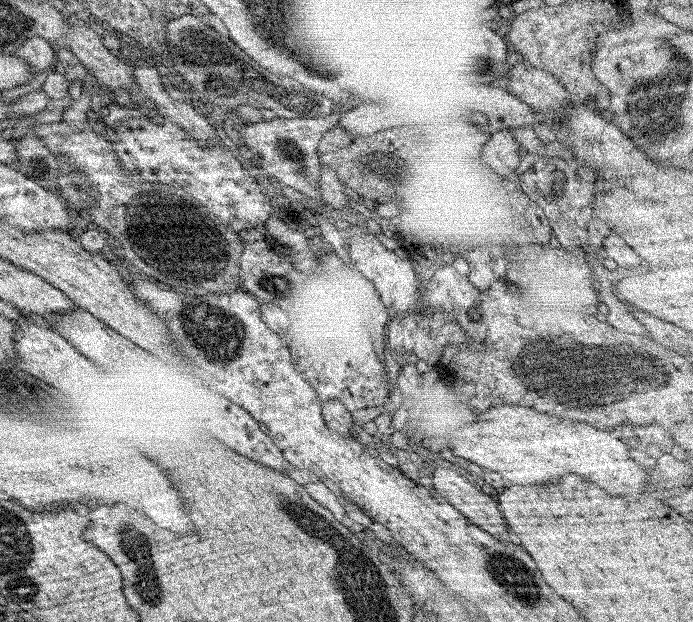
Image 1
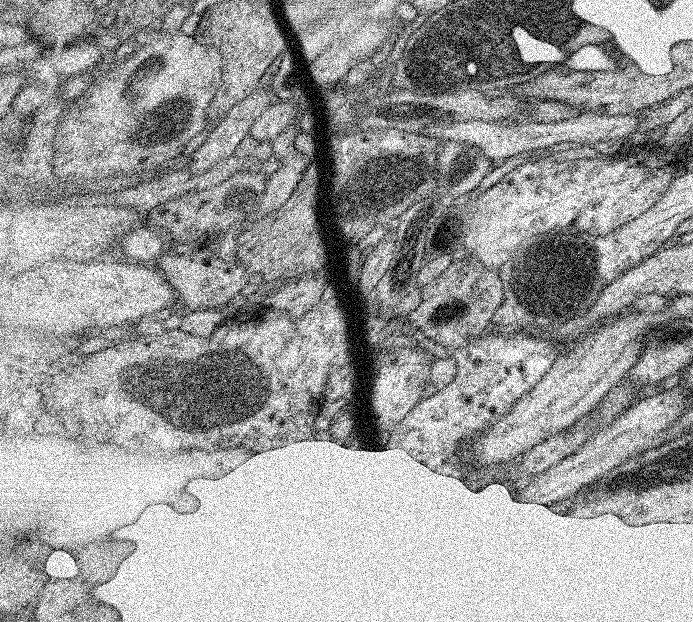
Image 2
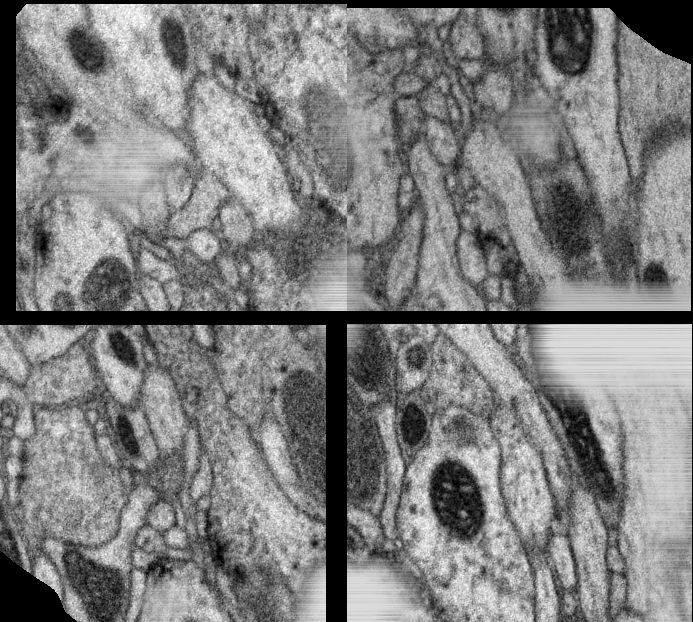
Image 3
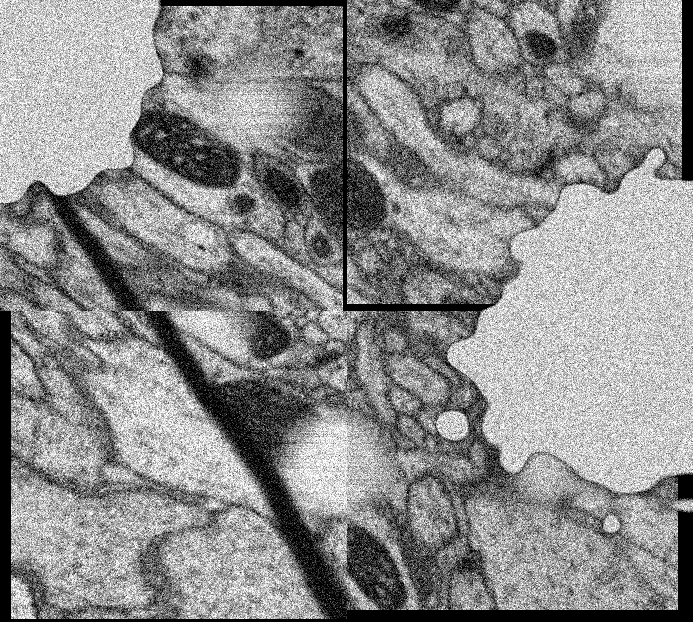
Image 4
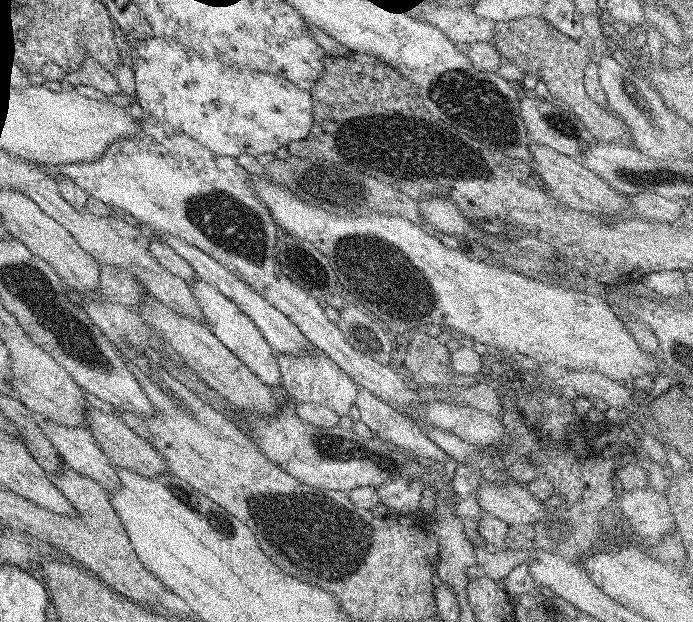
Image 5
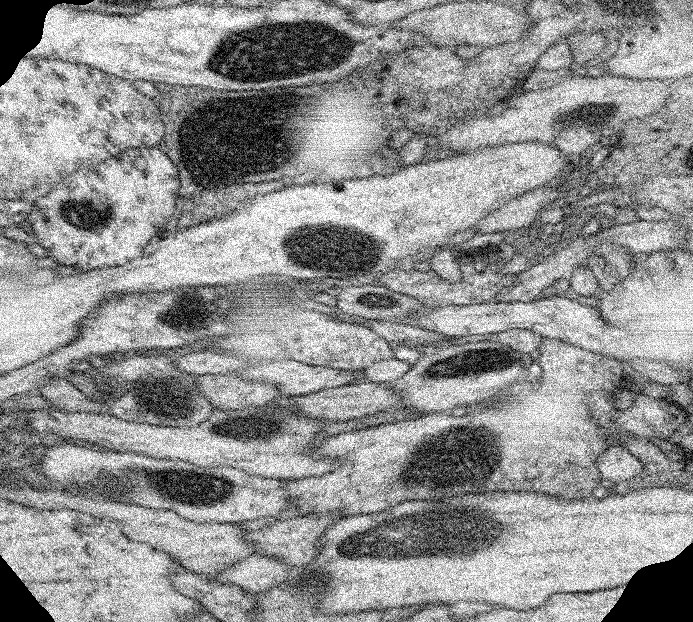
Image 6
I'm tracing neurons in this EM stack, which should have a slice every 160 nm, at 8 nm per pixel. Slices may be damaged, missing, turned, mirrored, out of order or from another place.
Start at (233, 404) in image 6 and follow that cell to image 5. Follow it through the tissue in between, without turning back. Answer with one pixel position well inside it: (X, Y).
(112, 241)

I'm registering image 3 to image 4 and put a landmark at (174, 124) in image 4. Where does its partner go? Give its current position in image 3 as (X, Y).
(450, 523)

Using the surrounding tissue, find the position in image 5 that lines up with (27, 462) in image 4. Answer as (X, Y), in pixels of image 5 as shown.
(50, 547)

